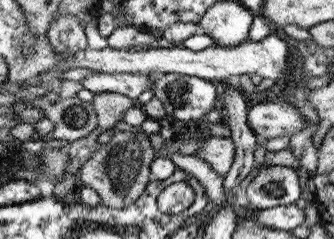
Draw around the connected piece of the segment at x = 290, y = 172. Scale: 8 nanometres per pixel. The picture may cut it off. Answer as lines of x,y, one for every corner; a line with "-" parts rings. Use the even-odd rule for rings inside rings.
267,164
250,180
246,192
250,208
260,211
274,206
295,204
302,195
297,169

